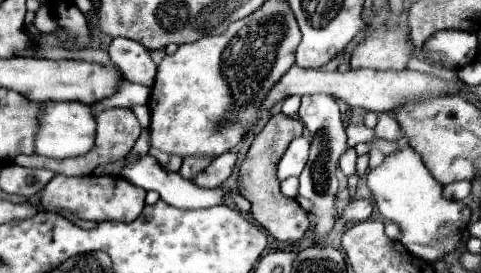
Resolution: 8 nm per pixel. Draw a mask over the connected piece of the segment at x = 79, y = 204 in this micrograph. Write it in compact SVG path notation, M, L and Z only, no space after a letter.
M56 174L46 184L46 188L40 192L40 204L50 212L56 212L58 208L62 208L62 210L76 214L82 220L92 220L92 222L132 222L142 214L144 190L140 190L138 186L132 186L124 178L114 178L114 176L64 176L64 174Z

